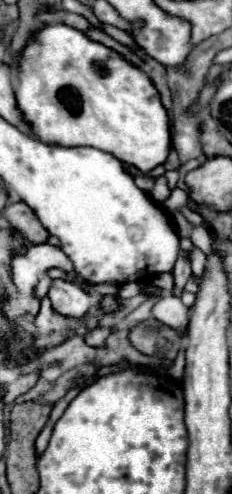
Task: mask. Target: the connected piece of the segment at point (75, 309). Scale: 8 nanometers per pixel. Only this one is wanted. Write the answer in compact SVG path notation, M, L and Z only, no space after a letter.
M60 278L52 280L48 298L52 302L52 308L64 316L82 318L90 310L88 294L80 286L72 284L68 280L60 280Z

